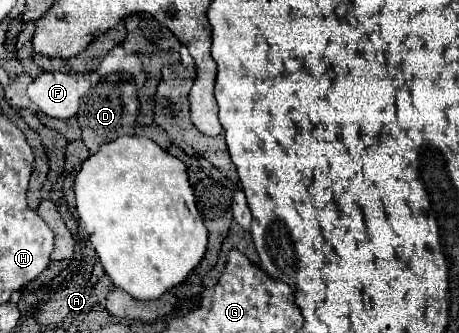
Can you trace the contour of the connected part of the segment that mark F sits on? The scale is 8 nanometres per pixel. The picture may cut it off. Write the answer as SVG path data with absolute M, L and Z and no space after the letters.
M43 73L29 87L27 97L49 117L71 119L79 111L81 97L89 91L89 75L79 73Z

